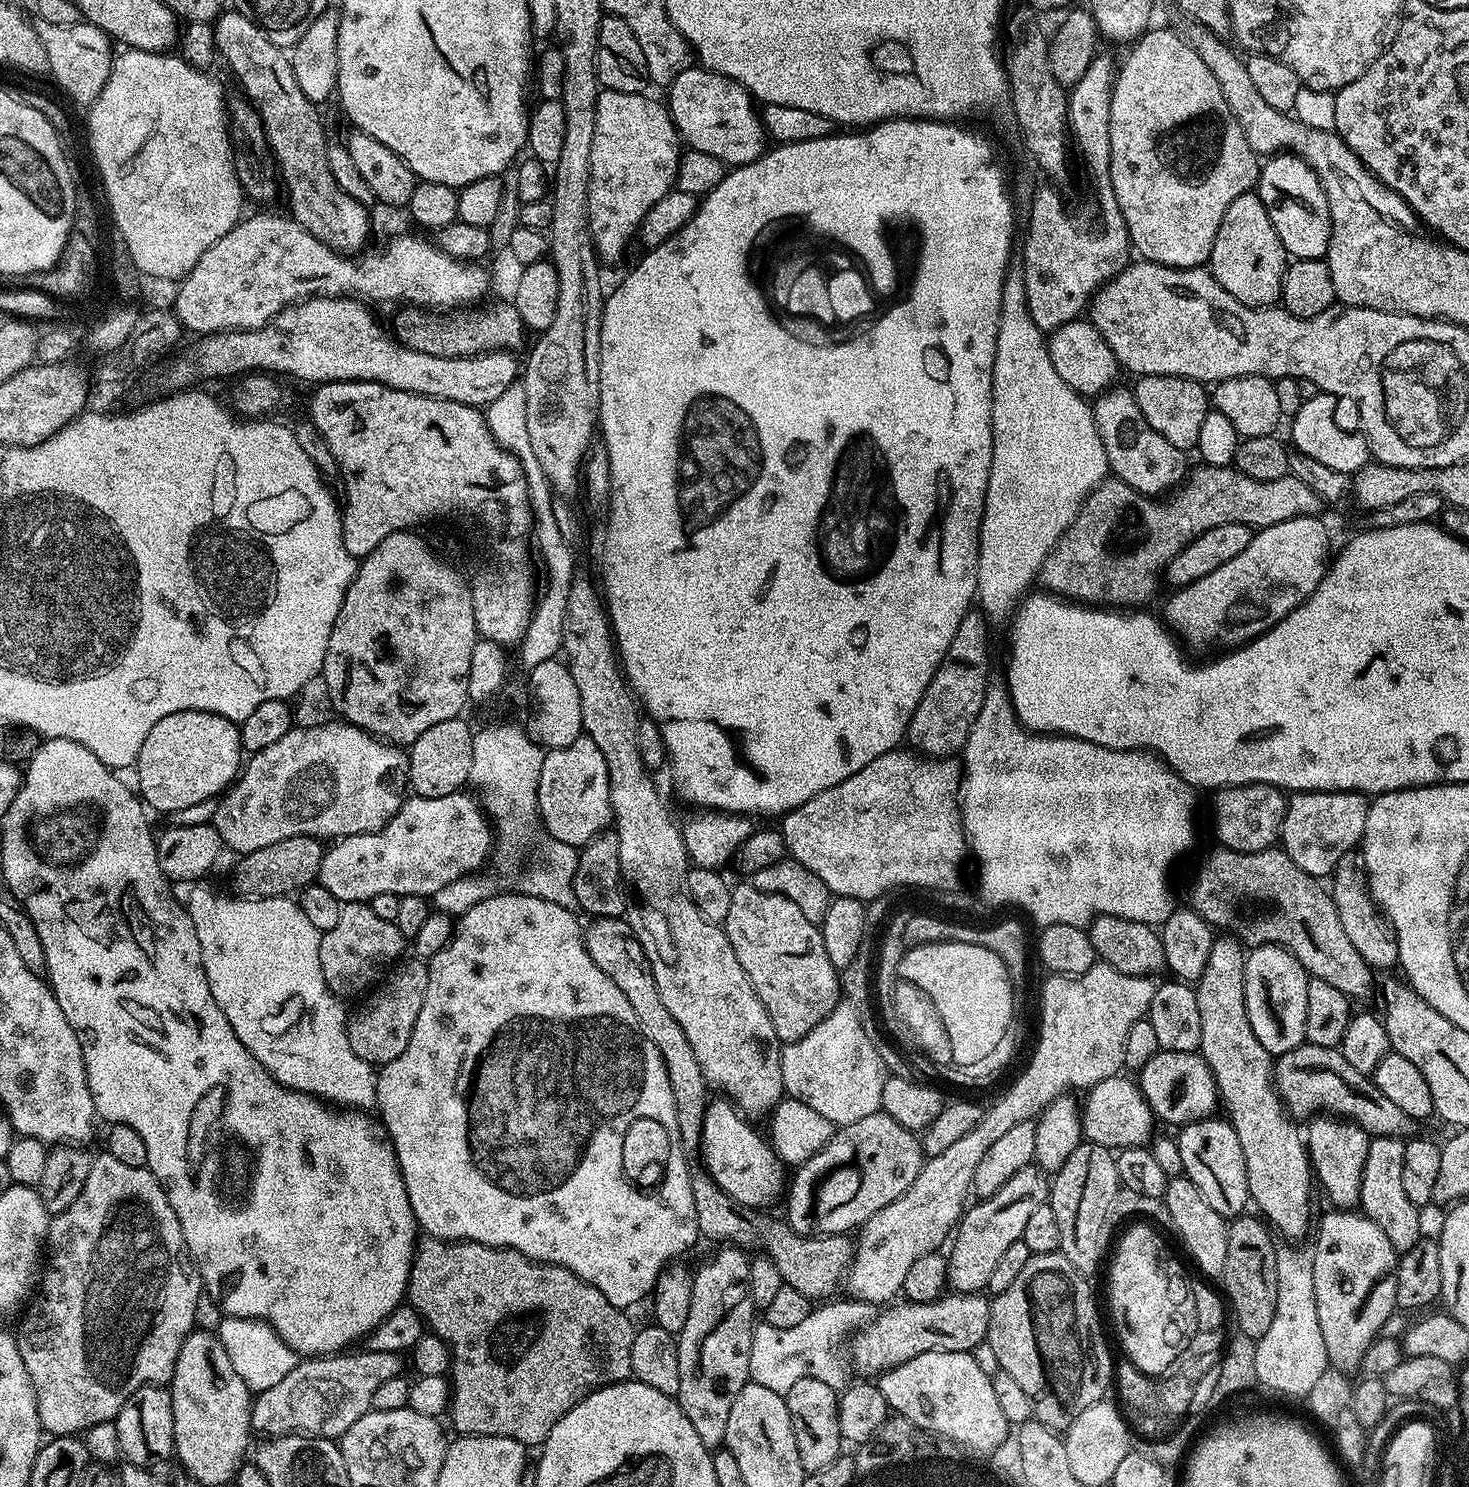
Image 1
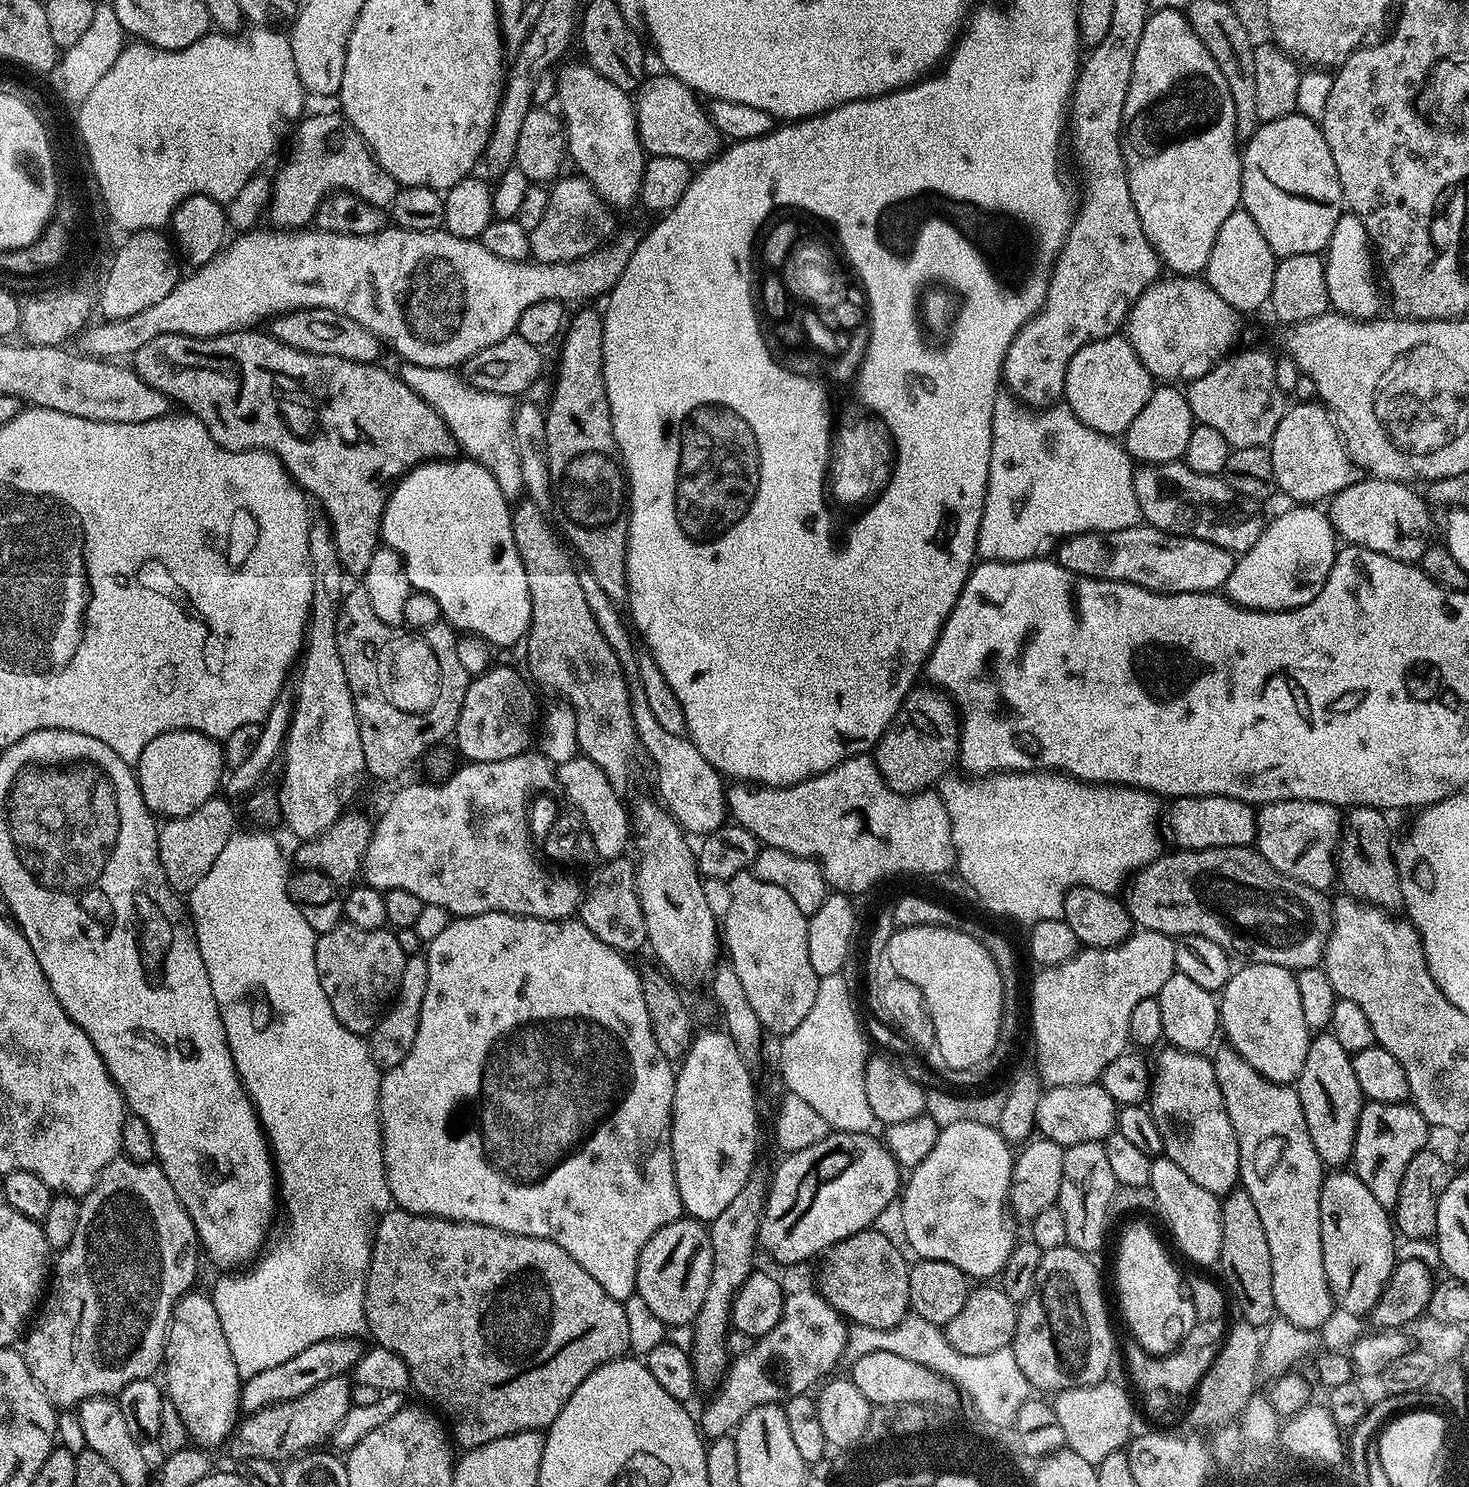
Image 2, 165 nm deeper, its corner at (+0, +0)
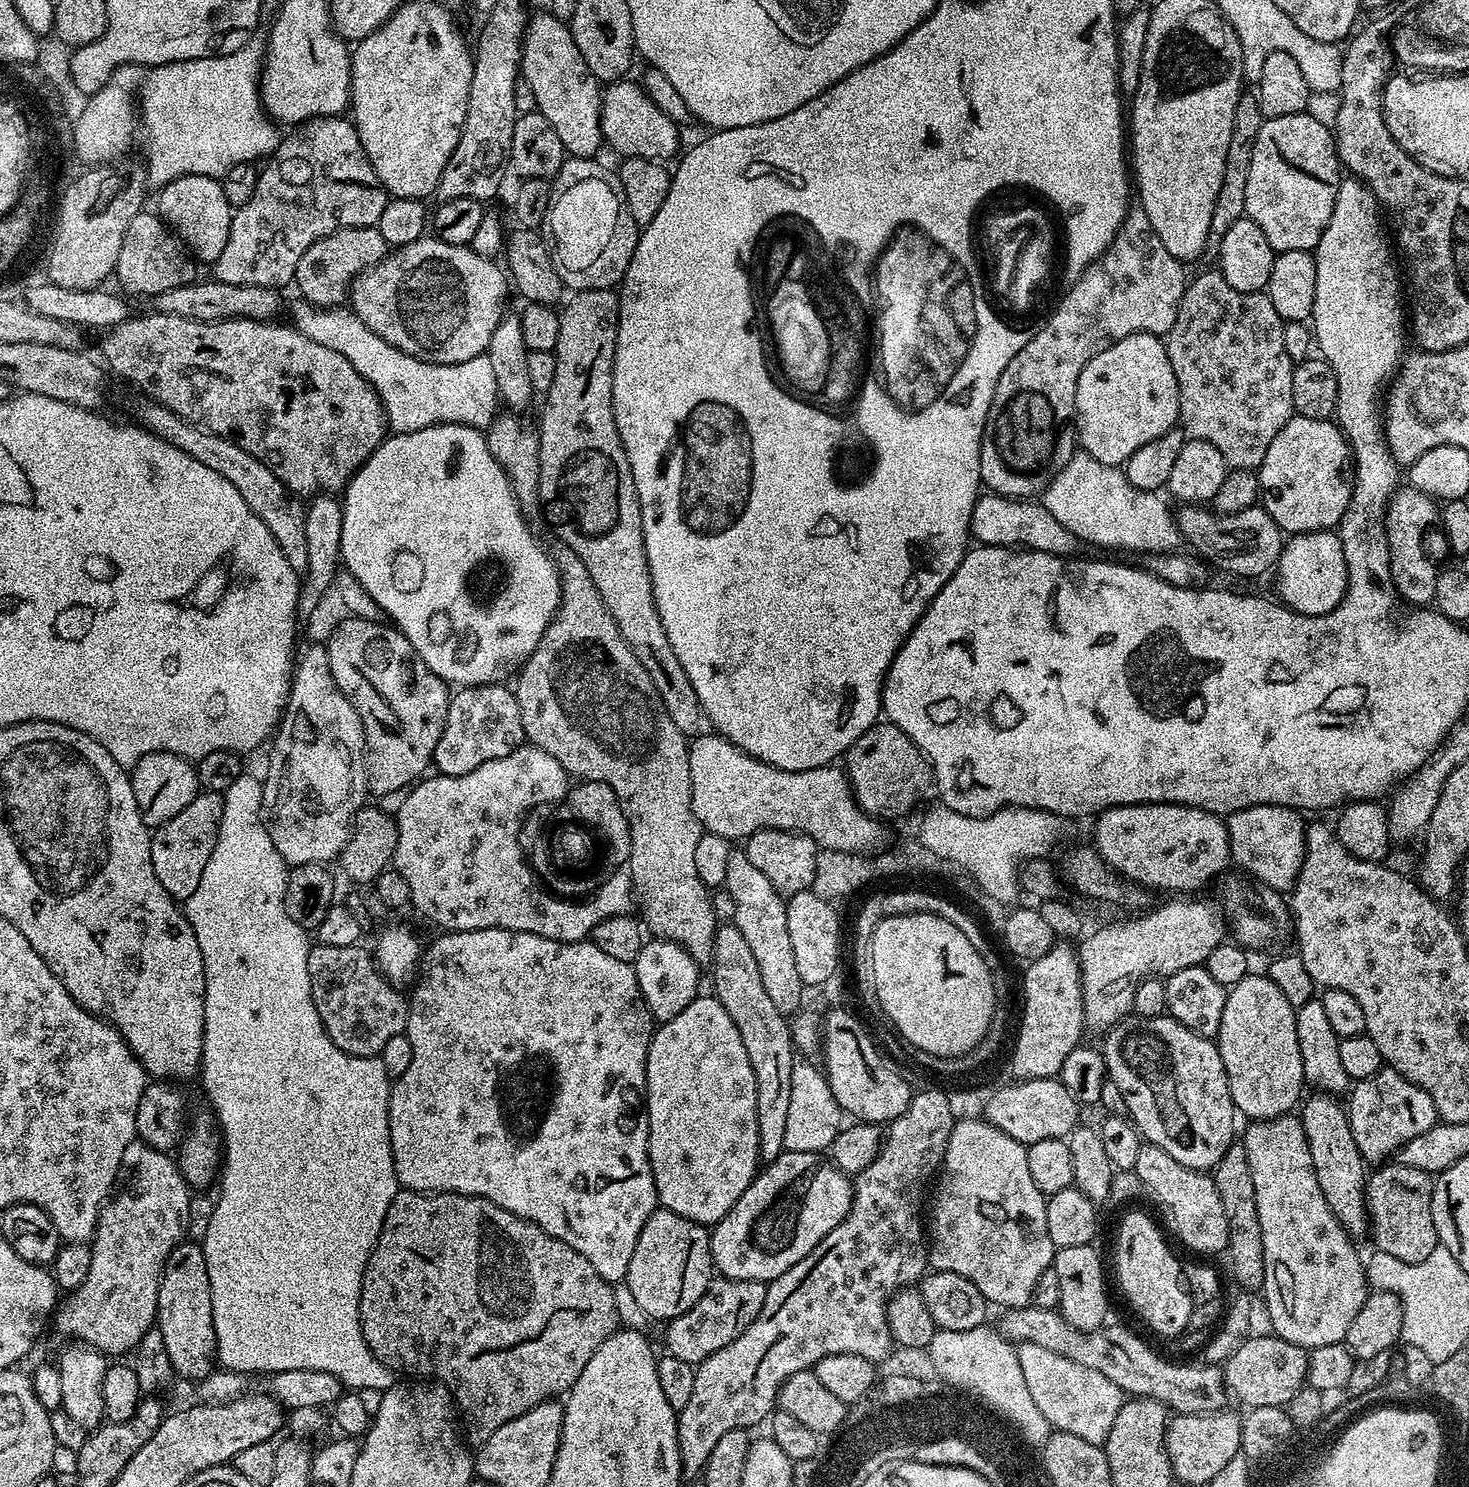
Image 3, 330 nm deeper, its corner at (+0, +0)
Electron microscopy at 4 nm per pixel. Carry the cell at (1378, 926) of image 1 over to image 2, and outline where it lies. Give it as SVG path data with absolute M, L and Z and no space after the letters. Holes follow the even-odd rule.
M1353 807L1343 817L1340 846L1336 849L1336 875L1339 887L1344 887L1341 889L1353 900L1396 914L1404 908L1404 899L1396 870L1394 840L1392 844L1392 832L1384 816L1387 815L1378 808Z

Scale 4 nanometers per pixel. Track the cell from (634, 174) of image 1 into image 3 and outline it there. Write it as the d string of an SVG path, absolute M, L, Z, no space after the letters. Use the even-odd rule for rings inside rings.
M544 10L531 17L520 50L520 75L534 90L536 111L554 126L562 138L565 153L572 158L592 158L602 148L600 134L601 81L586 66L586 58L578 50L571 27L565 21Z

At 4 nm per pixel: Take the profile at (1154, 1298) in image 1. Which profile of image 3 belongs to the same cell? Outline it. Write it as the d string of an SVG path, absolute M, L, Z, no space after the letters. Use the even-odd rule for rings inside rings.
M1132 1212L1121 1222L1120 1233L1116 1236L1116 1276L1120 1279L1120 1288L1124 1291L1129 1306L1158 1335L1164 1336L1163 1338L1171 1338L1179 1336L1187 1329L1194 1305L1191 1294L1184 1284L1182 1260L1172 1253L1171 1246L1164 1241L1165 1233L1162 1231L1161 1225L1157 1221L1156 1224L1144 1212Z

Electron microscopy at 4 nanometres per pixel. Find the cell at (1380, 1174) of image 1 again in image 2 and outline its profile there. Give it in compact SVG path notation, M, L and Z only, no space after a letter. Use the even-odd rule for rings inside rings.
M1368 1102L1360 1111L1356 1145L1352 1151L1354 1171L1358 1178L1362 1178L1362 1182L1366 1182L1366 1190L1370 1190L1370 1194L1374 1194L1384 1208L1395 1209L1398 1190L1402 1186L1402 1174L1406 1174L1410 1158L1429 1147L1428 1132L1430 1125L1424 1115L1408 1102Z

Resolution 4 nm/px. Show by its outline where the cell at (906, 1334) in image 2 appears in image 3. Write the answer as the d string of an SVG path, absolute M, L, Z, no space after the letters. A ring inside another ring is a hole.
M989 1328L938 1330L927 1346L928 1360L940 1380L947 1377L964 1388L975 1389L975 1393L981 1393L996 1409L1001 1409L1013 1420L1028 1420L1030 1414L1036 1414L1034 1408L1038 1406L1026 1387L1026 1378L1022 1378L1022 1366L1018 1364L1016 1349L999 1331L991 1332Z

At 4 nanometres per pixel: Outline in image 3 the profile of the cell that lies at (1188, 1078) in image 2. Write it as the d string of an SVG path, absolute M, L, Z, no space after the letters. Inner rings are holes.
M1167 1014L1154 1018L1129 1015L1107 1029L1105 1036L1108 1037L1102 1043L1102 1051L1104 1065L1108 1068L1107 1079L1112 1080L1118 1090L1122 1090L1128 1116L1141 1137L1147 1143L1166 1150L1166 1154L1170 1154L1174 1162L1182 1162L1182 1166L1199 1172L1215 1169L1222 1154L1226 1154L1234 1142L1235 1136L1232 1135L1236 1132L1238 1121L1219 1047L1209 1037L1194 1034L1194 1030L1186 1030L1182 1022Z

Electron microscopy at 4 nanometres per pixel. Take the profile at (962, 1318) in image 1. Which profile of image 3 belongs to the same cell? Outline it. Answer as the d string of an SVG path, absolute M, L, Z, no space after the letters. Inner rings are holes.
M1010 1308L1003 1315L998 1328L1009 1341L1046 1346L1046 1350L1054 1350L1054 1354L1062 1354L1081 1366L1090 1366L1098 1370L1098 1374L1106 1374L1106 1378L1129 1397L1157 1400L1182 1416L1218 1412L1225 1407L1224 1369L1219 1364L1175 1364L1175 1359L1164 1354L1159 1356L1128 1328L1101 1326L1092 1332L1080 1332L1067 1324L1059 1311L1050 1308Z

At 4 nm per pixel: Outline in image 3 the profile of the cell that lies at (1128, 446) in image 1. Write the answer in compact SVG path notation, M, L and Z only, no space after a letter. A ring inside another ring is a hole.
M1192 502L1185 503L1181 508L1184 509L1175 513L1181 537L1187 543L1189 540L1197 548L1193 549L1213 569L1221 568L1232 576L1260 576L1267 568L1268 571L1275 569L1286 540L1264 507L1253 506L1238 510L1236 514L1222 514L1211 507L1197 506Z

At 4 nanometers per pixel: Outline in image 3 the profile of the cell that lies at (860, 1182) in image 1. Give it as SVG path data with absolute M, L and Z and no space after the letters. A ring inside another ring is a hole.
M784 1151L776 1160L767 1161L757 1171L750 1186L734 1202L734 1206L711 1229L712 1263L715 1271L725 1280L763 1280L771 1282L794 1262L802 1262L834 1226L845 1218L852 1205L853 1181L831 1163L820 1168L821 1157L814 1152Z

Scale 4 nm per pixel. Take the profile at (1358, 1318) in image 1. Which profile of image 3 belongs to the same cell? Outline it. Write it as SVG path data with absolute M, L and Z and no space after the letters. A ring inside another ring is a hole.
M1312 1094L1303 1101L1298 1115L1304 1124L1304 1133L1310 1146L1310 1158L1314 1166L1314 1174L1318 1178L1318 1186L1326 1198L1326 1206L1338 1218L1338 1222L1349 1236L1359 1238L1369 1231L1368 1203L1364 1197L1366 1187L1366 1161L1354 1142L1354 1134L1350 1134L1350 1122L1345 1105L1339 1099L1328 1094Z

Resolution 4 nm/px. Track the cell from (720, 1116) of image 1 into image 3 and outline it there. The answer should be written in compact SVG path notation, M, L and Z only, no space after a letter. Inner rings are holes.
M697 995L682 1014L674 1014L674 1018L663 1021L652 1033L646 1074L648 1153L659 1207L698 1224L715 1226L742 1198L762 1161L758 1150L754 1070L750 1070L742 1034L738 1034L734 1018L726 1014L726 1006L715 995L704 995Z

